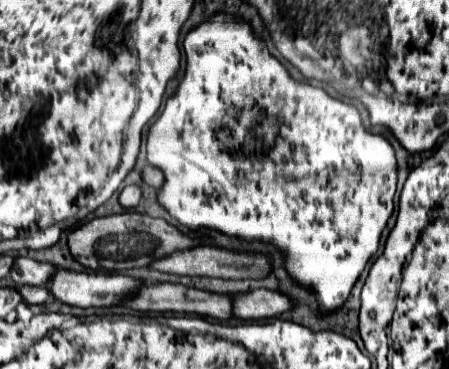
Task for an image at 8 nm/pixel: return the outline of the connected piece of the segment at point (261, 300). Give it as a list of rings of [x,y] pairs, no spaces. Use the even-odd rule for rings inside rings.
[[[252,290],[248,294],[234,294],[234,316],[244,320],[270,318],[288,312],[292,302],[282,292],[274,290]]]

